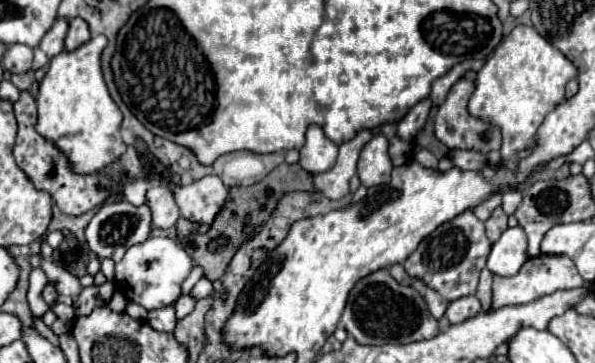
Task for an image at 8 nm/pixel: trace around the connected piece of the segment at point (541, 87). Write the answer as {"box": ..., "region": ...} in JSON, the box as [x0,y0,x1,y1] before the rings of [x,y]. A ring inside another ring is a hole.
{"box":[468,26,578,166],"region":[[[516,26],[494,50],[476,76],[476,90],[470,98],[468,110],[470,114],[500,126],[504,140],[498,158],[502,166],[516,160],[518,150],[532,146],[546,114],[564,100],[564,86],[576,78],[576,74],[578,70],[574,64],[532,26]]]}

